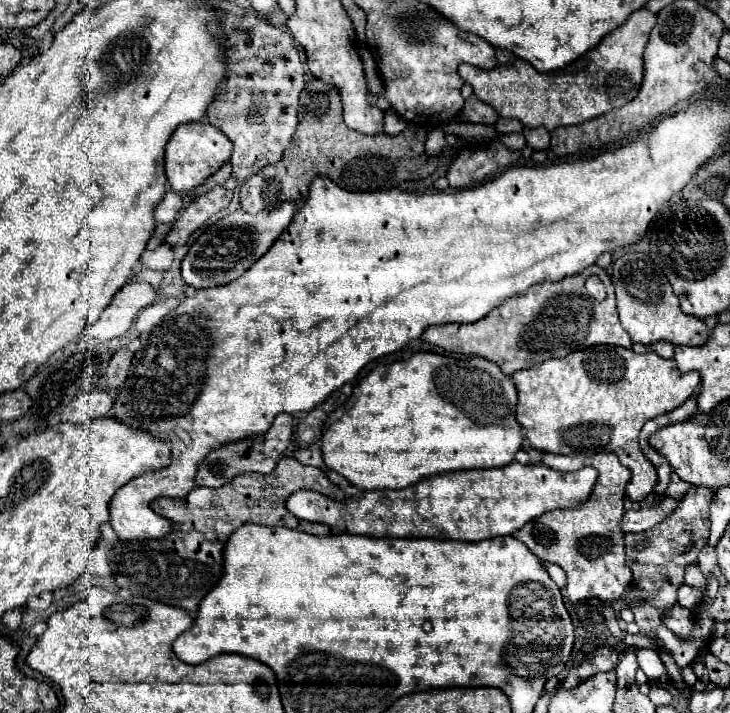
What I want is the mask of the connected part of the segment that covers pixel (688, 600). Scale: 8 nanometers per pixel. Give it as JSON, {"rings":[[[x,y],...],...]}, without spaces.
{"rings":[[[682,584],[680,590],[678,590],[678,604],[682,604],[682,608],[690,610],[698,602],[700,602],[700,594],[696,594],[694,588],[688,588],[686,584]]]}

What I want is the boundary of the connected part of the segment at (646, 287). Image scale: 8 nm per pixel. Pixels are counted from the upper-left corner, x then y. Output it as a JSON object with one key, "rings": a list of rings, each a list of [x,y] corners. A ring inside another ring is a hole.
{"rings":[[[622,254],[614,260],[610,268],[610,276],[616,288],[616,308],[620,316],[620,324],[630,334],[632,342],[652,344],[658,340],[666,340],[674,346],[700,346],[706,344],[710,332],[704,320],[696,316],[688,316],[680,310],[680,300],[672,292],[668,278],[660,268],[654,268],[654,262],[644,254]]]}

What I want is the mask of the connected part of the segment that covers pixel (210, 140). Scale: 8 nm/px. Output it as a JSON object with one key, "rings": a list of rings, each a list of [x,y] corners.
{"rings":[[[188,122],[180,124],[170,136],[164,152],[164,170],[168,184],[174,192],[188,194],[198,188],[208,176],[212,176],[224,162],[228,162],[232,152],[232,142],[218,128],[212,128],[208,122]]]}

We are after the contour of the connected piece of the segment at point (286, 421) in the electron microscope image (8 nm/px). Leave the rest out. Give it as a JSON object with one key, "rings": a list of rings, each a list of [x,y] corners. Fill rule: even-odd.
{"rings":[[[280,414],[276,416],[272,428],[262,434],[262,436],[254,436],[254,438],[246,438],[246,440],[240,440],[240,442],[234,442],[234,444],[226,444],[226,446],[220,446],[216,450],[212,450],[206,460],[202,462],[202,466],[198,468],[198,474],[196,474],[196,486],[208,486],[208,488],[220,488],[224,484],[228,484],[232,478],[236,478],[238,474],[244,474],[244,472],[260,472],[260,474],[270,474],[280,456],[286,452],[286,448],[290,446],[290,440],[292,440],[292,416],[290,414]]]}

